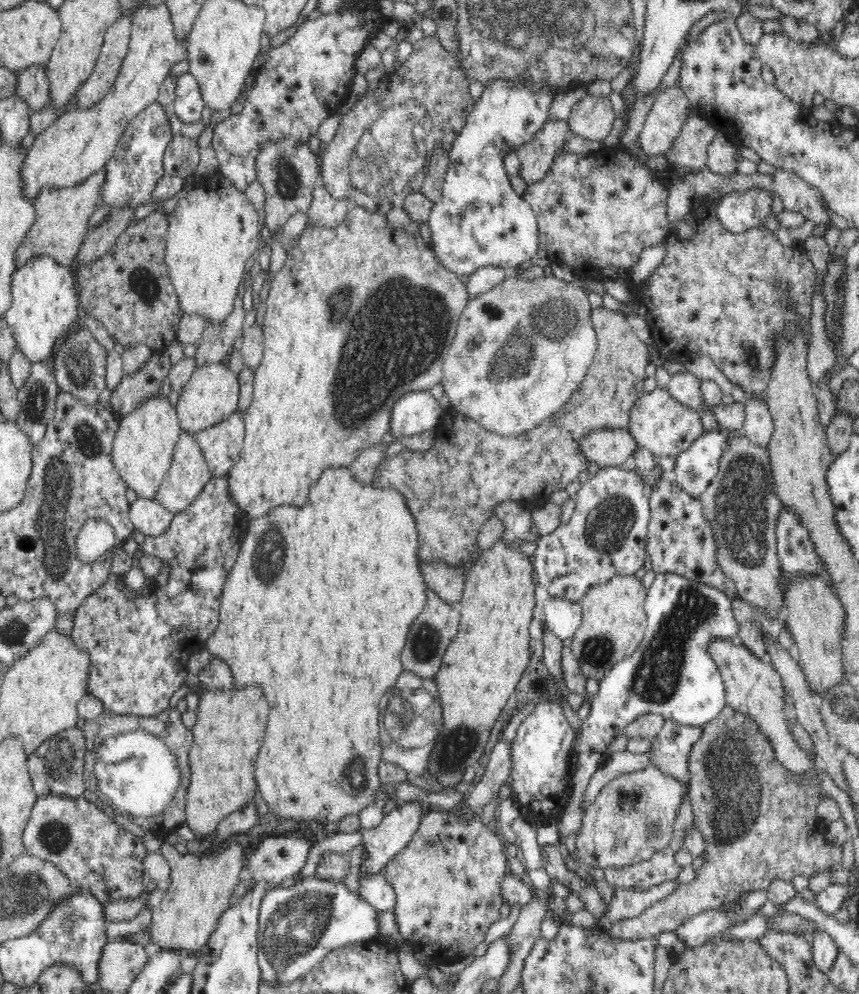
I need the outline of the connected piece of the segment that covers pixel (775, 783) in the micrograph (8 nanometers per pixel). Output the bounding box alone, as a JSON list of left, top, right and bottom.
[608,705,842,941]

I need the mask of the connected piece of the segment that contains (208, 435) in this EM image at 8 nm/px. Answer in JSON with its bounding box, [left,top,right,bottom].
[194,411,244,475]

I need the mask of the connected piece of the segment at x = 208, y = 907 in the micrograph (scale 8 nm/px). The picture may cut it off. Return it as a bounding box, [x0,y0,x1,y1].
[151,842,243,955]

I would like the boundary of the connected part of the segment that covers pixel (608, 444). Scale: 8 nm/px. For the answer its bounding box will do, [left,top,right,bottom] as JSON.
[578,429,639,468]

